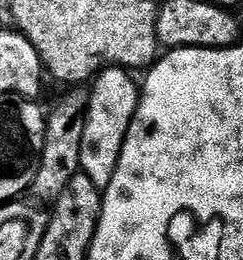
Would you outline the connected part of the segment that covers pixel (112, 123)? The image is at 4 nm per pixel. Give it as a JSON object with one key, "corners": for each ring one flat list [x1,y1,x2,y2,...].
{"corners":[[106,66,91,86,89,105,83,116,81,171,102,189,108,187,115,173,129,126,133,123,133,114,141,103,142,88,138,80,136,83,129,75,132,74,124,67]]}

